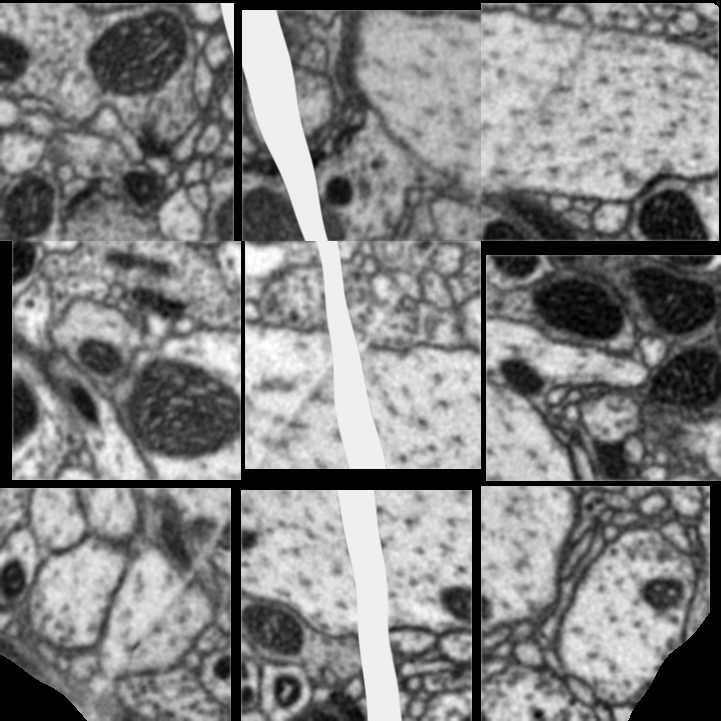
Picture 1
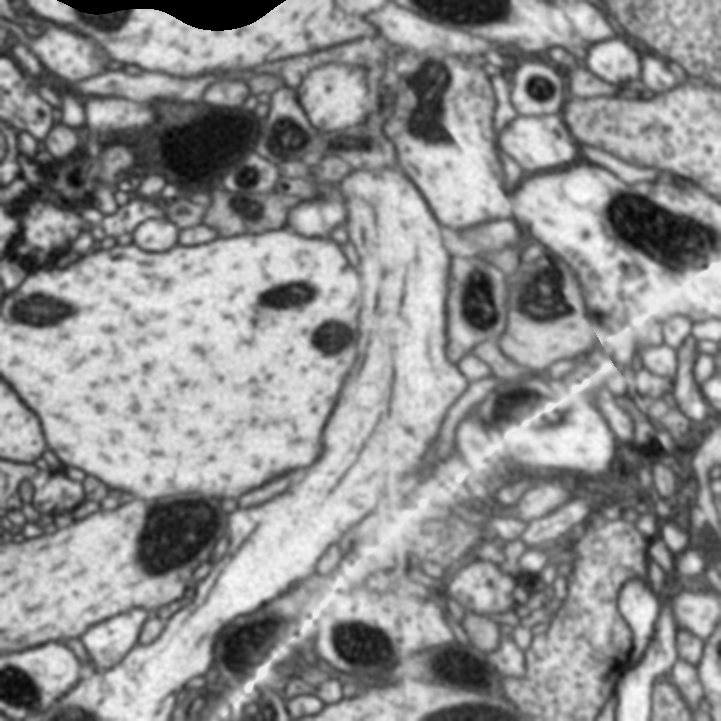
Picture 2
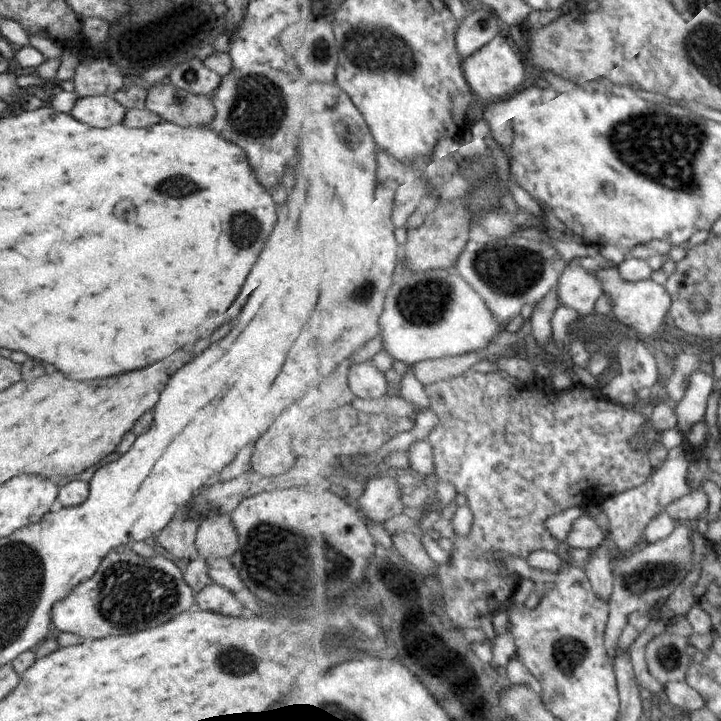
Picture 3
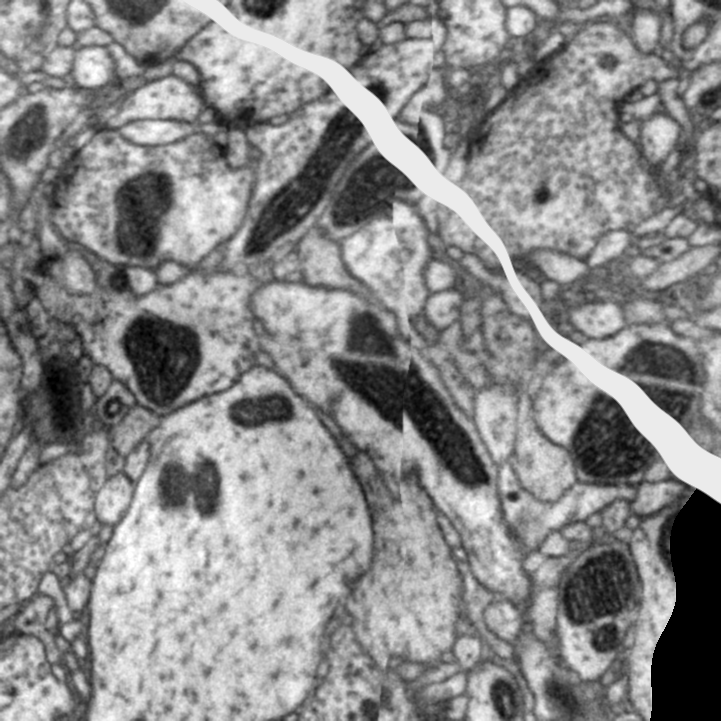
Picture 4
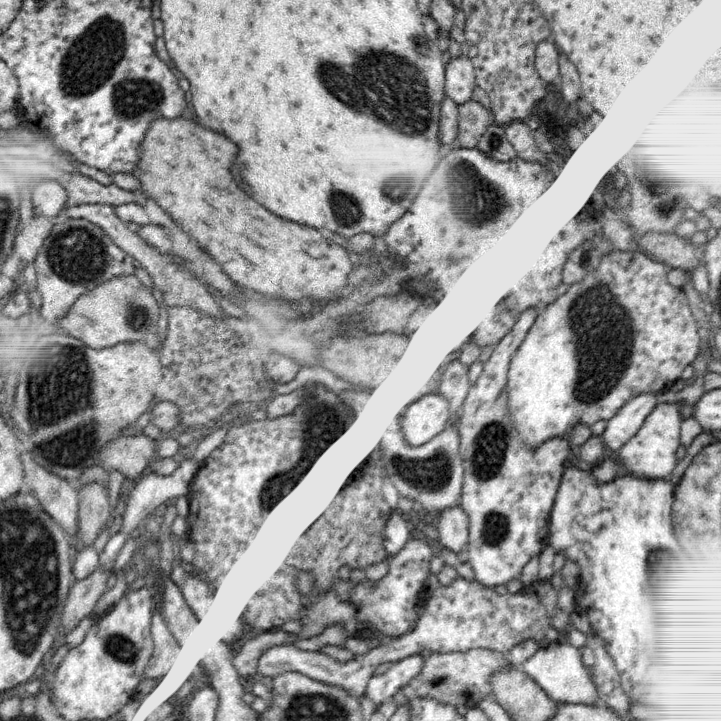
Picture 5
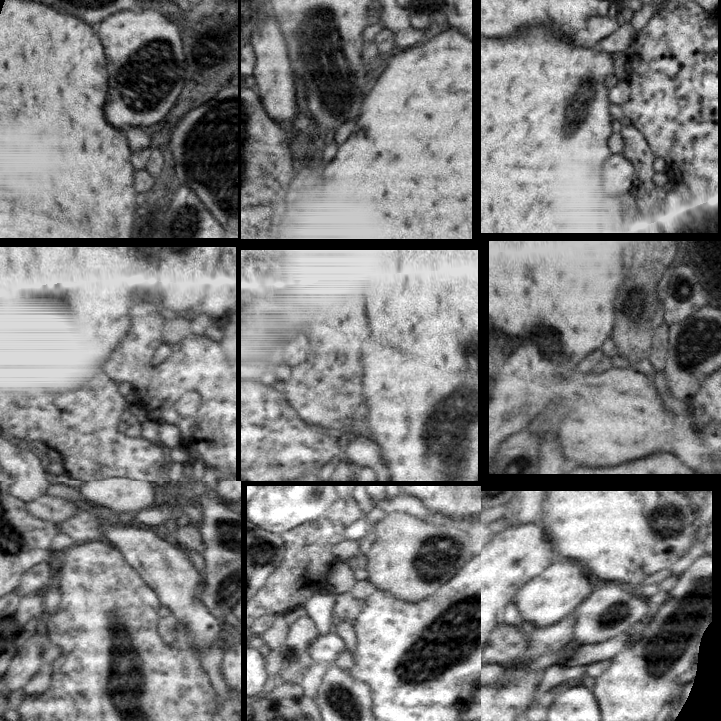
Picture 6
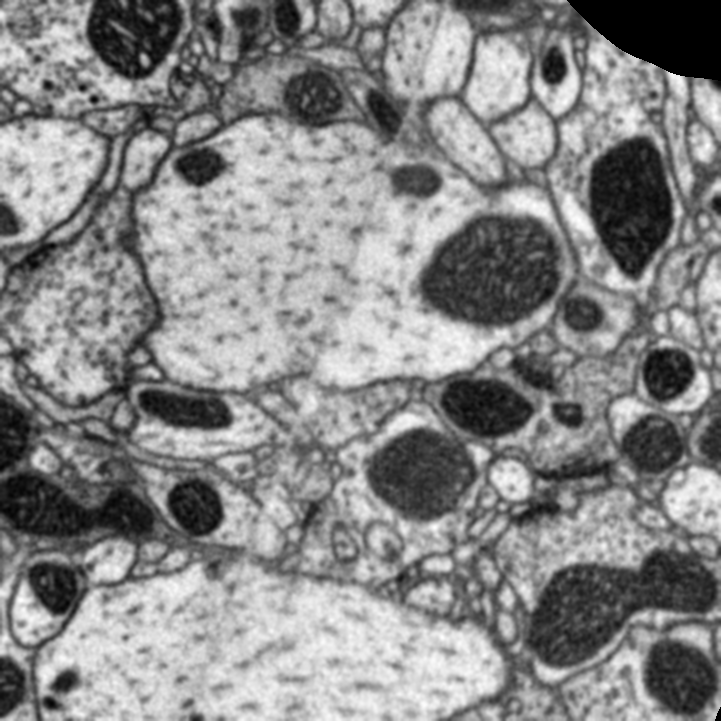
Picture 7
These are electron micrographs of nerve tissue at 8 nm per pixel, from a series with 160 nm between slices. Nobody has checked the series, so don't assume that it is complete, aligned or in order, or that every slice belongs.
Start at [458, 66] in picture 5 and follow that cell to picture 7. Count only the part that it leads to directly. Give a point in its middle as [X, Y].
[73, 314]

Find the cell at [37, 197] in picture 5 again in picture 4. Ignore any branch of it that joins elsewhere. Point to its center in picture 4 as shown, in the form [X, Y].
[503, 620]

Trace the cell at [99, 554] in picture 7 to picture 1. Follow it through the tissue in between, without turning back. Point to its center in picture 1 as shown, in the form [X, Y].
[611, 218]

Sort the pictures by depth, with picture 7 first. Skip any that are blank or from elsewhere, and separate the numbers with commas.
7, 1, 6, 2, 3, 4, 5

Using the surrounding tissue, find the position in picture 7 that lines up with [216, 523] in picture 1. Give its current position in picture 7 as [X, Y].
[386, 191]

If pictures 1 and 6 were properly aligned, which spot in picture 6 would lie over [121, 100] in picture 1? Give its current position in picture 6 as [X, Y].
[159, 602]

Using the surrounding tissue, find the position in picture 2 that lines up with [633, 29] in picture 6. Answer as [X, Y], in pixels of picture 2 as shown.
[3, 288]

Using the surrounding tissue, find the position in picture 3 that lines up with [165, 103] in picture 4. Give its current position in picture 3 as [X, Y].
[511, 78]

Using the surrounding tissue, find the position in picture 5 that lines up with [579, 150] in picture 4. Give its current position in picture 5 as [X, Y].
[294, 589]

